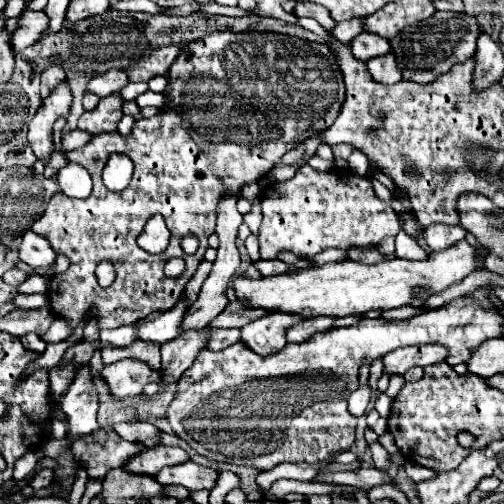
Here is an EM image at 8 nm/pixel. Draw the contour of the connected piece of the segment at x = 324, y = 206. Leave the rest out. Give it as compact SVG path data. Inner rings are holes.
M304 164L296 176L288 182L272 184L262 196L262 226L260 226L260 258L276 260L280 252L292 252L296 256L312 258L326 248L348 248L377 246L382 238L396 236L400 232L400 222L396 212L378 200L372 182L368 178L358 178L348 170L318 172Z

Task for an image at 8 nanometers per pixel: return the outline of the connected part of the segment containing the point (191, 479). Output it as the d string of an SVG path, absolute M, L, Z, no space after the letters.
M188 460L188 462L178 464L178 466L162 468L154 476L156 476L156 480L160 480L160 484L180 484L188 490L204 490L204 488L212 490L216 484L218 472Z

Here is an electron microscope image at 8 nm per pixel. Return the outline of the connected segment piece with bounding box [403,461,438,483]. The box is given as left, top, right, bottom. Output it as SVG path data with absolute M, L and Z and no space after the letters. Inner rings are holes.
M406 462L405 471L407 475L415 482L418 483L422 480L426 480L428 478L433 478L434 476L437 476L438 473L434 472L433 470L424 468L423 466L420 466L419 464L412 462Z

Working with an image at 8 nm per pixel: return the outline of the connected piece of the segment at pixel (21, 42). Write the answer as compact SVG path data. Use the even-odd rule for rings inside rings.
M24 10L18 20L18 28L10 36L10 44L12 44L14 54L24 50L26 46L32 46L42 36L42 32L46 28L48 28L48 16L44 12Z

